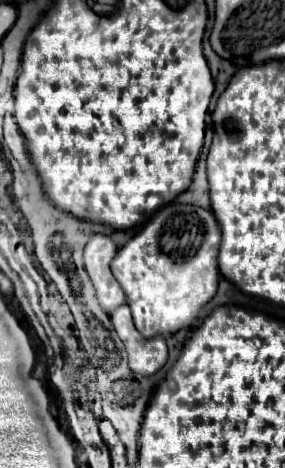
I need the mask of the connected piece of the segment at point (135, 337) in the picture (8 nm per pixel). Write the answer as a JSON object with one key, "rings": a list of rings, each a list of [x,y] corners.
{"rings":[[[127,304],[119,306],[111,314],[111,322],[115,326],[115,332],[125,344],[125,350],[129,354],[129,368],[137,374],[151,376],[157,370],[161,370],[167,362],[167,344],[161,336],[157,338],[143,338],[139,330],[133,324],[131,310]]]}

